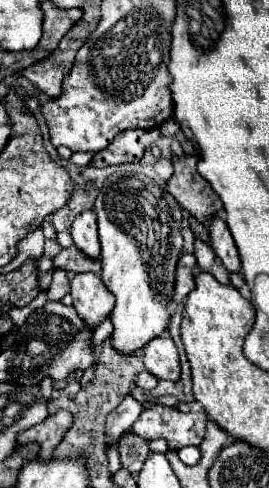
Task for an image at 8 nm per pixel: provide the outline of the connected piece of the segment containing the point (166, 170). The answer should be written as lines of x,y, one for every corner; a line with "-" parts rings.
159,158
157,164
155,164
155,172
157,172
159,178
169,180
169,178
173,176
173,164
171,164
171,160
167,160
167,158

